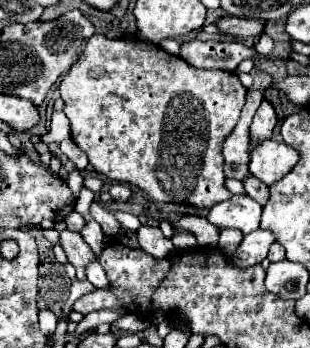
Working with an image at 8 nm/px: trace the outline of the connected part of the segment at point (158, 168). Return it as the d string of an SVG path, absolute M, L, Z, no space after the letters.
M93 35L79 61L63 77L59 91L65 101L63 111L71 121L71 139L87 153L97 173L113 181L125 179L123 183L137 185L153 201L187 203L195 209L211 209L233 197L225 187L221 145L235 129L247 95L235 73L197 69L141 39L123 41Z

